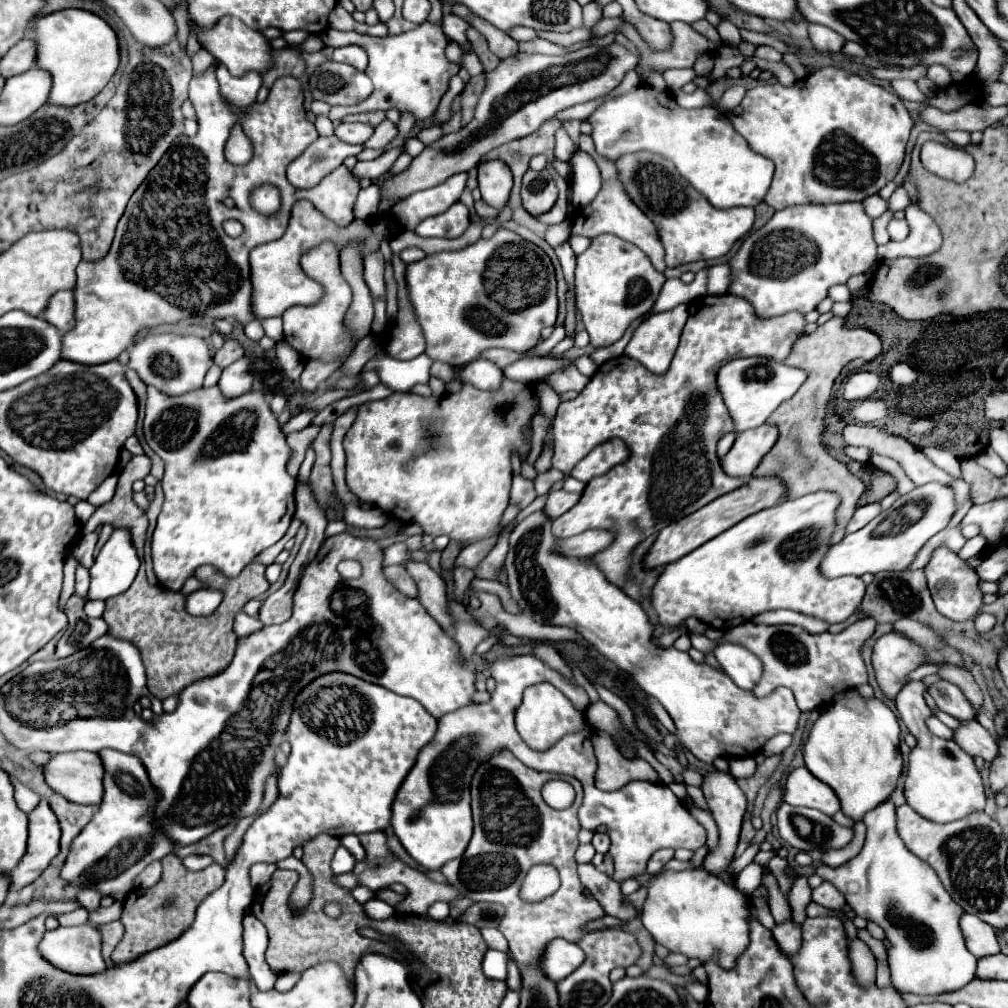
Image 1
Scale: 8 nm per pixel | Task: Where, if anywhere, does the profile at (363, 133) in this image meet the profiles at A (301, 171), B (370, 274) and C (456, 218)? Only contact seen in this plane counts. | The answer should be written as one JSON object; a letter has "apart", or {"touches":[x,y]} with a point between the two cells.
{"A":{"touches":[347,142]},"B":"apart","C":"apart"}

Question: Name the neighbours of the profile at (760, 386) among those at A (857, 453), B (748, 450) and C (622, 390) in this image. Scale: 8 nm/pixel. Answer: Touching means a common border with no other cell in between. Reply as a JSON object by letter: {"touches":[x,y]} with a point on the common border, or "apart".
{"A":"apart","B":{"touches":[751,428]},"C":{"touches":[720,392]}}

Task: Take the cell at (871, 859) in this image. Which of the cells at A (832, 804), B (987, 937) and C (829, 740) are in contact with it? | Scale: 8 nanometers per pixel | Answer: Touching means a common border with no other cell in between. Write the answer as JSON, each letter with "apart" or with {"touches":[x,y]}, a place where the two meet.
{"A":"apart","B":{"touches":[964,938]},"C":{"touches":[874,806]}}

